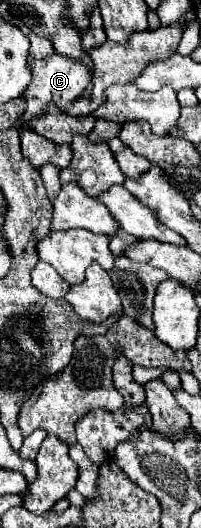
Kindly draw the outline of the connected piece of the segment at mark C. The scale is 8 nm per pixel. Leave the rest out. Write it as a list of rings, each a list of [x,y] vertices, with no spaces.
[[[53,54],[45,60],[35,60],[35,58],[29,58],[29,70],[33,74],[33,80],[31,84],[27,86],[27,90],[23,92],[23,98],[25,98],[25,112],[21,114],[19,118],[19,124],[23,128],[27,128],[27,122],[31,122],[33,118],[37,116],[45,116],[47,114],[47,106],[55,106],[59,112],[65,112],[71,102],[87,88],[87,84],[91,82],[91,76],[89,76],[89,70],[87,66],[83,66],[81,62],[73,60],[73,58],[65,58],[65,56],[59,56],[59,54]]]

